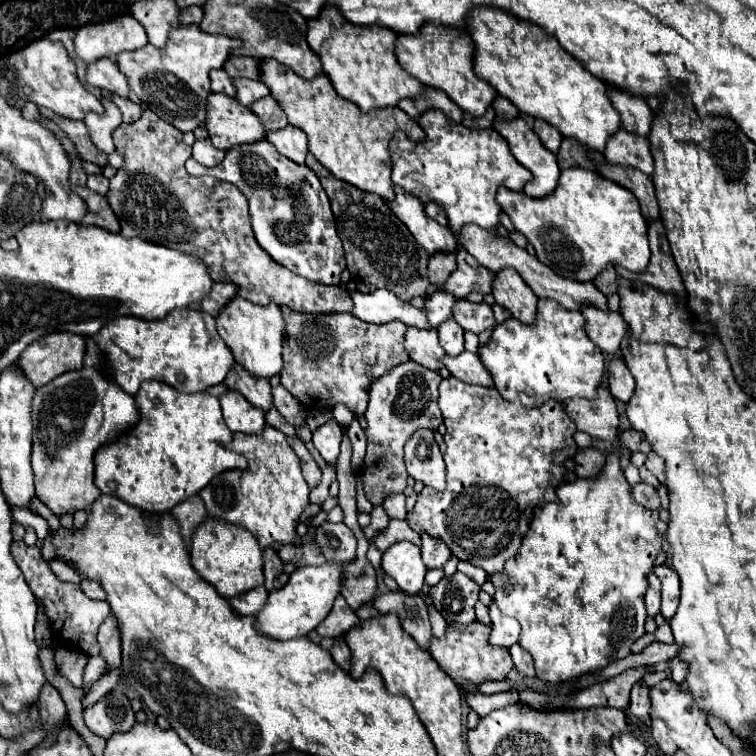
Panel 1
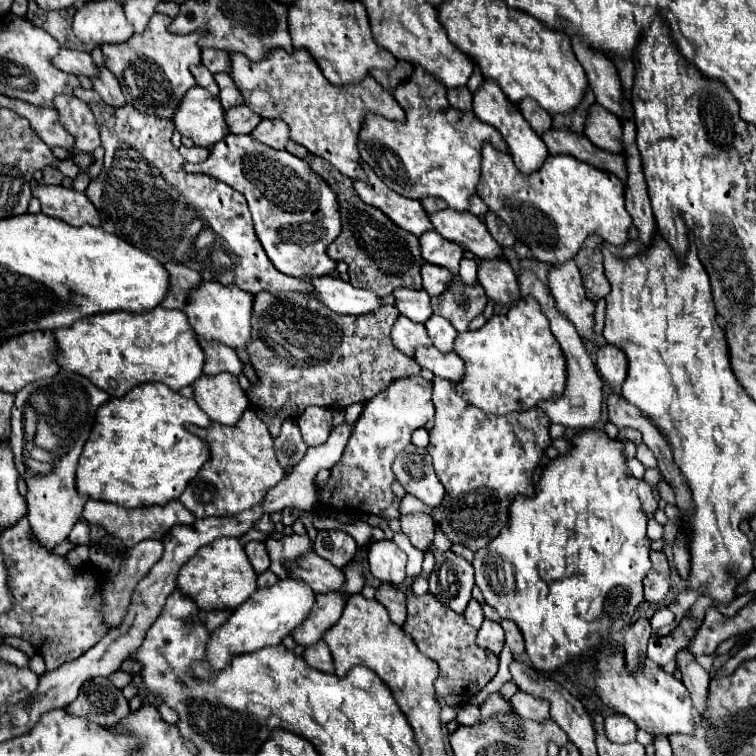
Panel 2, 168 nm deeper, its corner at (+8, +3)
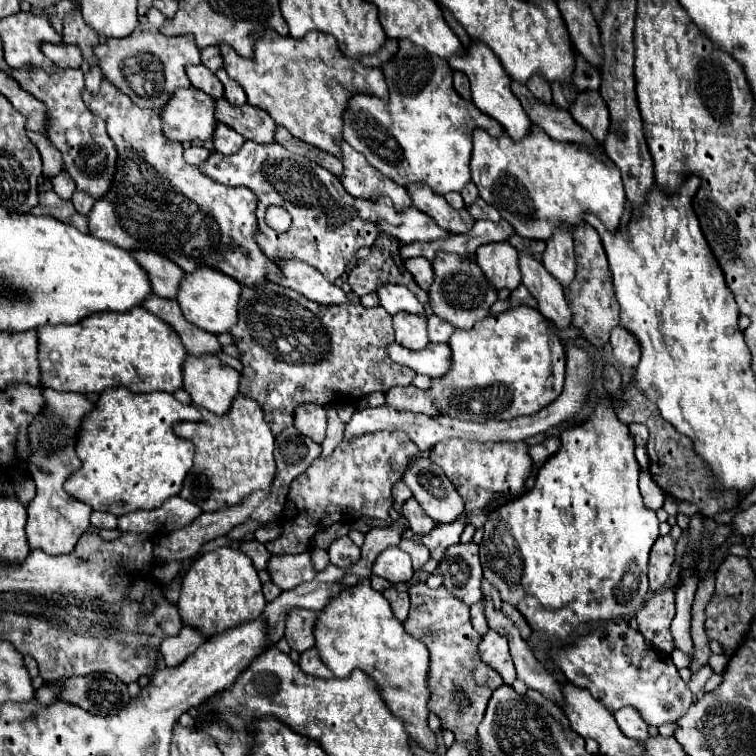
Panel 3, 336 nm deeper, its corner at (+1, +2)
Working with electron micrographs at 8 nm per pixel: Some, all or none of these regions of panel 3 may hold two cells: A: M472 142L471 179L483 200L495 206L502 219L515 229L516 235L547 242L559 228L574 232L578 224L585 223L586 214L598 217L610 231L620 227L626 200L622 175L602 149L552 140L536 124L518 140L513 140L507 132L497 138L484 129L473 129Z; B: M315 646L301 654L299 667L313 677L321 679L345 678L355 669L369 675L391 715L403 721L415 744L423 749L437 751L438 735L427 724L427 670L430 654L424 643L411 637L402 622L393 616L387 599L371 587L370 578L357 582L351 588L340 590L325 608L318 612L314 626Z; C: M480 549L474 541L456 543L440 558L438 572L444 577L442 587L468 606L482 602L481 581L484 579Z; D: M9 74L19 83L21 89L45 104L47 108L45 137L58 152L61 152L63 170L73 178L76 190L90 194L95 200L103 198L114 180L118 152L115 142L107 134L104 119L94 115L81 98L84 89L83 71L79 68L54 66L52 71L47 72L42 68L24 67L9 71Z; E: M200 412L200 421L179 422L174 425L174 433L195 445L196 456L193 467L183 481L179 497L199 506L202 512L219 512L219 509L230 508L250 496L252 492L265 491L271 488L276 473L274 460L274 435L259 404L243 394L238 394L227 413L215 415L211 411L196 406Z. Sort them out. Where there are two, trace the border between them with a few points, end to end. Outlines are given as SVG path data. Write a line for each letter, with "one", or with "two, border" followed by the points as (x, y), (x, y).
A: one
B: two, border (314, 646), (318, 657), (333, 675)
C: one
D: one
E: one

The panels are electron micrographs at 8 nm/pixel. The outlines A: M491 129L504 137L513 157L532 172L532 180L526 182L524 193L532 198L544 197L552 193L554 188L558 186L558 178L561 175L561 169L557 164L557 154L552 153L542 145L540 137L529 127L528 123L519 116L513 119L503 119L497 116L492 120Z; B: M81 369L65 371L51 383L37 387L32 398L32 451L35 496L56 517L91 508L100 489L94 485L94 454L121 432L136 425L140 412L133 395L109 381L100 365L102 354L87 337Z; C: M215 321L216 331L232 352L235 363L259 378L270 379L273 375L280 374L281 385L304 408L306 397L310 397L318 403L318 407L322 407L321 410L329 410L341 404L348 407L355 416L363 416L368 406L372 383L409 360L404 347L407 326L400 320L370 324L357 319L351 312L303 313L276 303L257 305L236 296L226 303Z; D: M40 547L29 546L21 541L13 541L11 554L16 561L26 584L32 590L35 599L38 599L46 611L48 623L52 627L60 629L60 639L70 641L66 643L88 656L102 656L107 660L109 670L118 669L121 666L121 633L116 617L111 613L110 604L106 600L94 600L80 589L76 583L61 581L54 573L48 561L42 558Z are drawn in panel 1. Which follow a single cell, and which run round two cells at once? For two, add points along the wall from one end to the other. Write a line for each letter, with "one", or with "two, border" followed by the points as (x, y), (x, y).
A: one
B: one
C: two, border (280, 306), (279, 311), (284, 324), (280, 351), (282, 361), (280, 373)
D: two, border (110, 612), (97, 629), (96, 640), (99, 644), (99, 655)

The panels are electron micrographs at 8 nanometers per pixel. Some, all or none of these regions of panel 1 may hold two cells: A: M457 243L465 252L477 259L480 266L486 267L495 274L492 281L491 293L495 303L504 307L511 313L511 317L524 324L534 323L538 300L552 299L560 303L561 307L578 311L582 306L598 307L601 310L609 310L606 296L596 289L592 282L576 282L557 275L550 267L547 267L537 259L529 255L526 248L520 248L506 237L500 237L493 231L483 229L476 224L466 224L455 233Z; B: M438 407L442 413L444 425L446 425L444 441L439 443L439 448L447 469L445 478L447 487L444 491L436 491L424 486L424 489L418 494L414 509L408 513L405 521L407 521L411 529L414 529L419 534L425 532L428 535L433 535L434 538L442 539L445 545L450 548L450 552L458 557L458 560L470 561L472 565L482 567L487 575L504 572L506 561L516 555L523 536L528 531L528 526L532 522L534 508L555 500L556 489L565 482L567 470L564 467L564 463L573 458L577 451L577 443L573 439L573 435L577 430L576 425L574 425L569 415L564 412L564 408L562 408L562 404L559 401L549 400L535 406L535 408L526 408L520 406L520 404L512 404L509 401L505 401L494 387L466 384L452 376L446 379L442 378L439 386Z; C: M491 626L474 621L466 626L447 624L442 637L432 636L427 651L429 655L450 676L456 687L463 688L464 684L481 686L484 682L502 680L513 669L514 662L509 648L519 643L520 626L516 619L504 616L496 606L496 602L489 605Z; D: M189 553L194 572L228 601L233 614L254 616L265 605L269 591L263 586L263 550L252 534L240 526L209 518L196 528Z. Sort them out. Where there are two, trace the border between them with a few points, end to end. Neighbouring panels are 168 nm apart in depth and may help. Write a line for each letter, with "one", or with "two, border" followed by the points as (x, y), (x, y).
A: two, border (494, 273), (505, 267), (511, 267), (539, 298)
B: one
C: two, border (491, 626), (488, 640), (493, 645), (508, 648)
D: two, border (262, 586), (256, 586), (226, 599)

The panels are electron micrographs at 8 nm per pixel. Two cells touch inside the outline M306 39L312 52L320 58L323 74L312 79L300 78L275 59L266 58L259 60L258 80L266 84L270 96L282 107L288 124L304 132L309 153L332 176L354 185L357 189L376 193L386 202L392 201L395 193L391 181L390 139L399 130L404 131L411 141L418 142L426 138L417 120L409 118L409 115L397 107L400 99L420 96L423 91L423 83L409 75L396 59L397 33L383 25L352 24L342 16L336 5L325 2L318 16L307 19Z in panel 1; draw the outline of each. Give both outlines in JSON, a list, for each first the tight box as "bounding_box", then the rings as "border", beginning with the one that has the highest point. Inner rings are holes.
[{"bounding_box":[306,4,423,111],"border":[[[323,4],[319,15],[307,19],[306,39],[312,52],[320,58],[337,94],[355,103],[362,111],[397,106],[402,98],[420,96],[423,83],[398,63],[395,54],[397,33],[383,25],[356,25],[342,16],[336,5]]]},{"bounding_box":[258,59,426,202],"border":[[[275,59],[259,60],[258,80],[266,84],[270,96],[282,107],[288,124],[304,132],[309,153],[332,176],[357,189],[376,193],[386,202],[393,200],[395,193],[391,181],[389,142],[395,131],[399,130],[404,131],[411,141],[423,141],[426,135],[417,120],[409,118],[397,106],[362,111],[355,103],[337,94],[326,74],[316,75],[312,79],[300,78]]]}]

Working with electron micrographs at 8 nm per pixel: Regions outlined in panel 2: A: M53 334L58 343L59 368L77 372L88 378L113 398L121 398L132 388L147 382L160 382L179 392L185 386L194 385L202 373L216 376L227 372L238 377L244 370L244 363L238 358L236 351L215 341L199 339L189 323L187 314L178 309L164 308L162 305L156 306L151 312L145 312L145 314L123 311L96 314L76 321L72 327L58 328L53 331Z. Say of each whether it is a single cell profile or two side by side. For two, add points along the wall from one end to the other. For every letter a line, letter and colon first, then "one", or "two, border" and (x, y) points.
A: two, border (199, 339), (199, 344), (205, 356), (203, 372)

